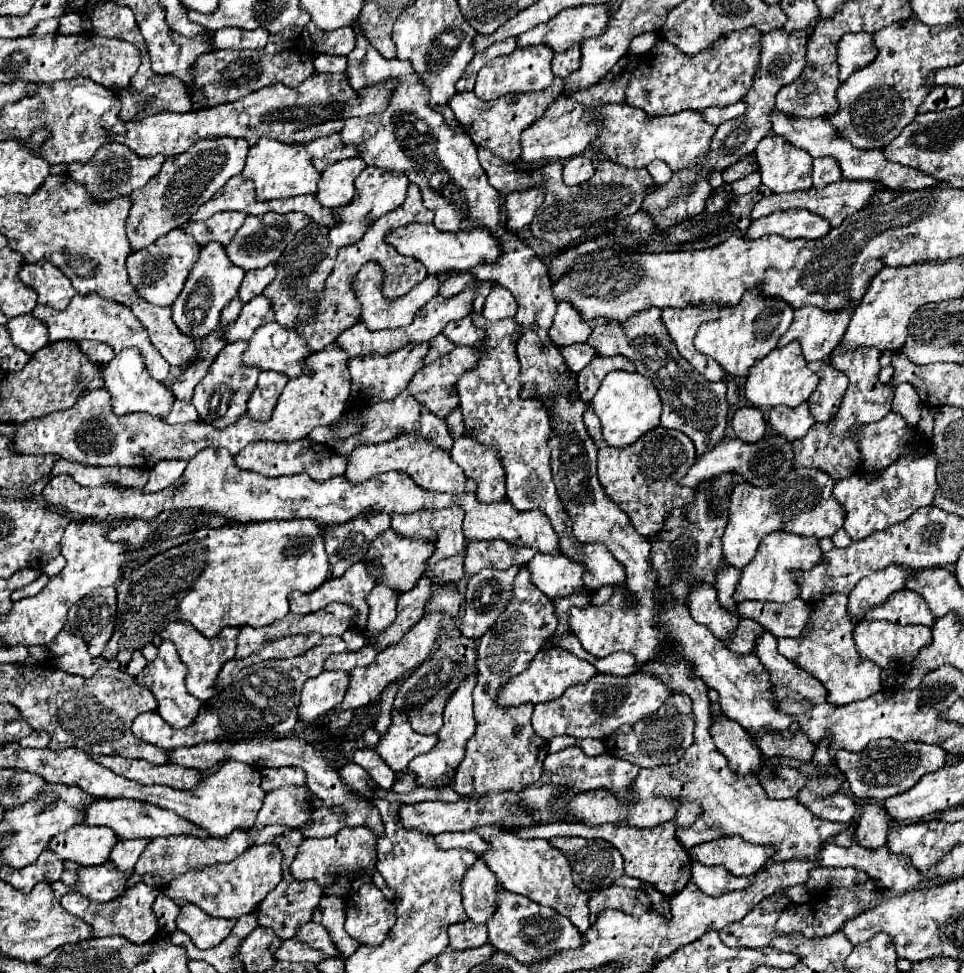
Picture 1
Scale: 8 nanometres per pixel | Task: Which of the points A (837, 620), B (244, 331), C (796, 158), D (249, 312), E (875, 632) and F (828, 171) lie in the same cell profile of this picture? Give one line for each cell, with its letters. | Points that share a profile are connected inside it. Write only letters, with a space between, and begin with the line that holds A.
A
B D
C
E
F

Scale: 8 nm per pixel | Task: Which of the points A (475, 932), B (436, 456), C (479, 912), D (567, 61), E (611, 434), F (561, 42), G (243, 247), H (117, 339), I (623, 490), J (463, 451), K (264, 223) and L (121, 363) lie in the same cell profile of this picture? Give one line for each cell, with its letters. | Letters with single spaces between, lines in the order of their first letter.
A
B
C
D
E
F
G K
H
I
J
L

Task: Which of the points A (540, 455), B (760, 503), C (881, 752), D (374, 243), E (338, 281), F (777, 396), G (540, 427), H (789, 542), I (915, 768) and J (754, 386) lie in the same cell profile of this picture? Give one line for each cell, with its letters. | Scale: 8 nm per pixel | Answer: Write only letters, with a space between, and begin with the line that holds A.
A G
B
C I
D E
F J
H

